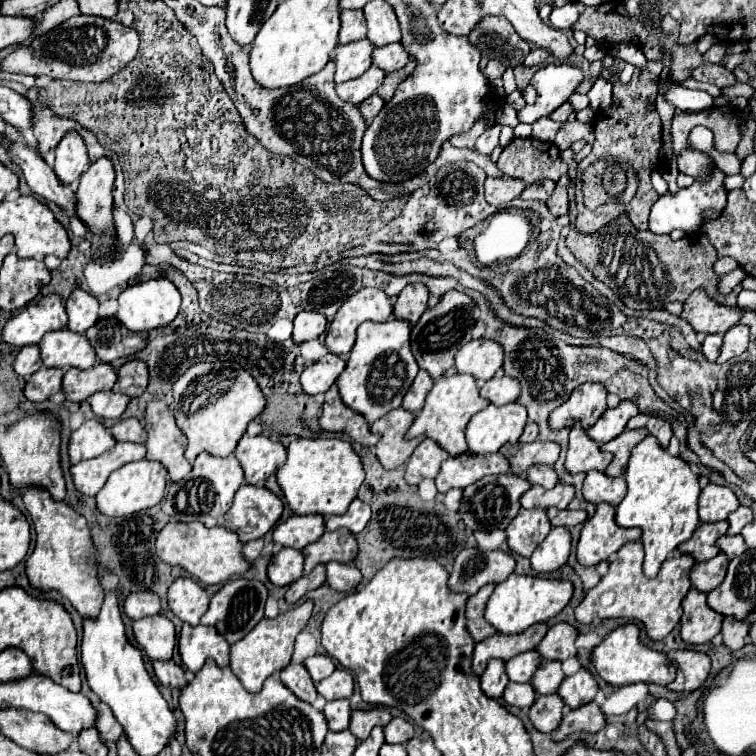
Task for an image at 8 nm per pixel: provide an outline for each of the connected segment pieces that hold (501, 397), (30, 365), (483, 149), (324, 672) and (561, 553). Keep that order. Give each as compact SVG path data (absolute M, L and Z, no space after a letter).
M493 376L485 384L481 384L481 396L487 398L495 406L503 406L507 402L515 402L519 398L521 386L511 376Z
M31 344L27 348L21 348L21 352L17 354L13 366L15 366L15 372L19 376L31 376L31 374L35 374L43 366L41 356L39 356L39 346Z
M497 122L497 124L489 126L489 128L479 136L475 148L479 148L481 154L491 154L493 148L499 144L499 134L501 134L501 124Z
M311 656L303 664L307 666L307 670L309 670L315 684L319 684L323 678L333 674L333 670L335 670L335 664L329 656Z
M551 528L547 538L531 554L531 566L539 574L561 568L571 552L571 532L567 528Z

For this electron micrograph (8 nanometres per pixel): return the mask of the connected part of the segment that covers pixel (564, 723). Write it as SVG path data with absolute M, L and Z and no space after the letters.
M587 702L575 710L569 710L569 714L563 716L559 728L553 732L555 740L563 740L573 732L599 732L605 728L605 714L601 712L597 702Z

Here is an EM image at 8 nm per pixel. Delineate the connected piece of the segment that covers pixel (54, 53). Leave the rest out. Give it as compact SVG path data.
M73 16L49 34L33 38L29 44L11 52L3 70L33 74L33 76L51 76L57 80L77 80L77 82L103 82L123 70L139 52L139 34L135 28L123 26L109 18L99 16Z

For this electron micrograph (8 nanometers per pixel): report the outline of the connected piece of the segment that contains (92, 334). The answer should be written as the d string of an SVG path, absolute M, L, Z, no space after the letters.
M115 318L97 320L87 332L91 344L95 344L101 362L113 362L137 354L147 346L147 332L131 332L123 328Z

